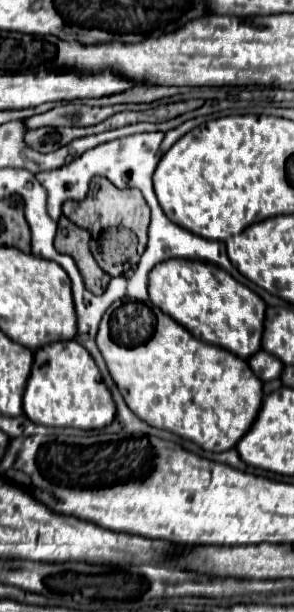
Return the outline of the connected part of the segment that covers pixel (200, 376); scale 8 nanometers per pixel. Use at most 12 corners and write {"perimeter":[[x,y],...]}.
{"perimeter":[[149,303],[97,347],[127,407],[205,451],[233,449],[261,381]]}

